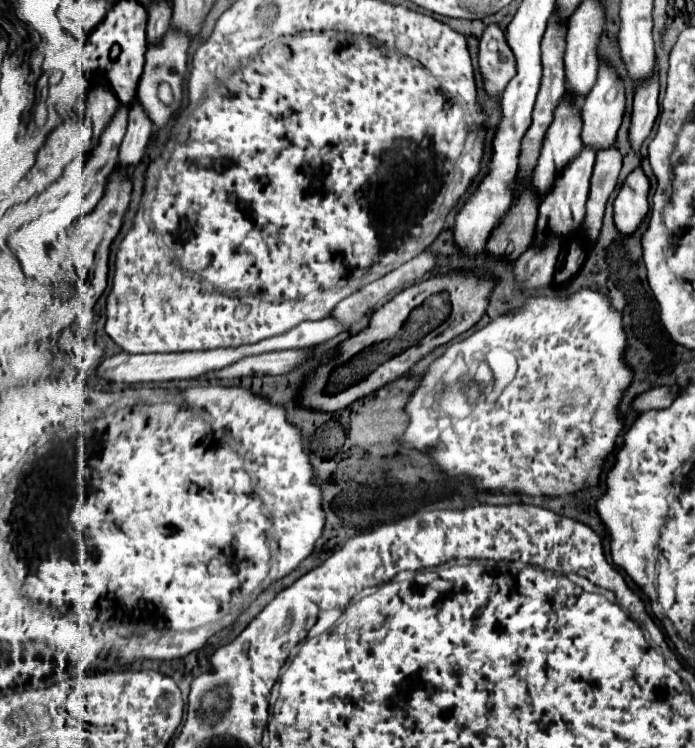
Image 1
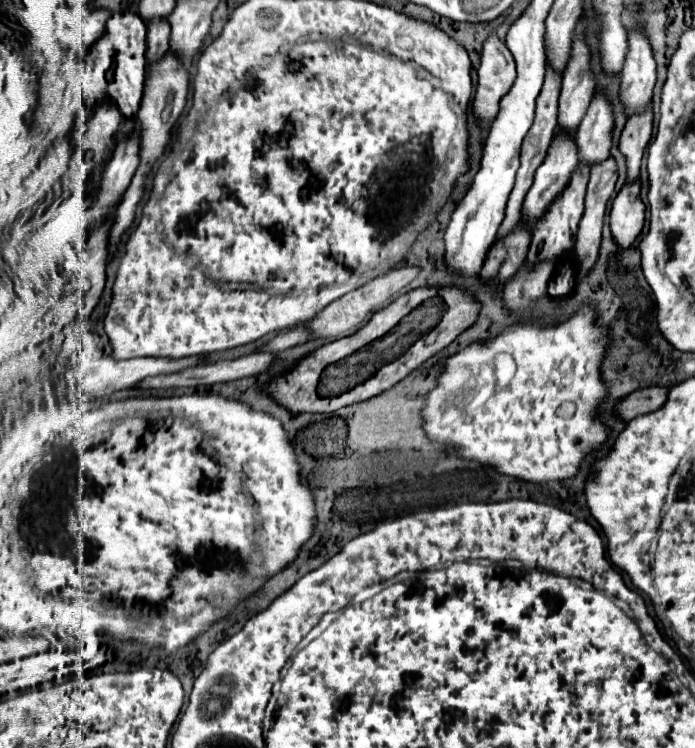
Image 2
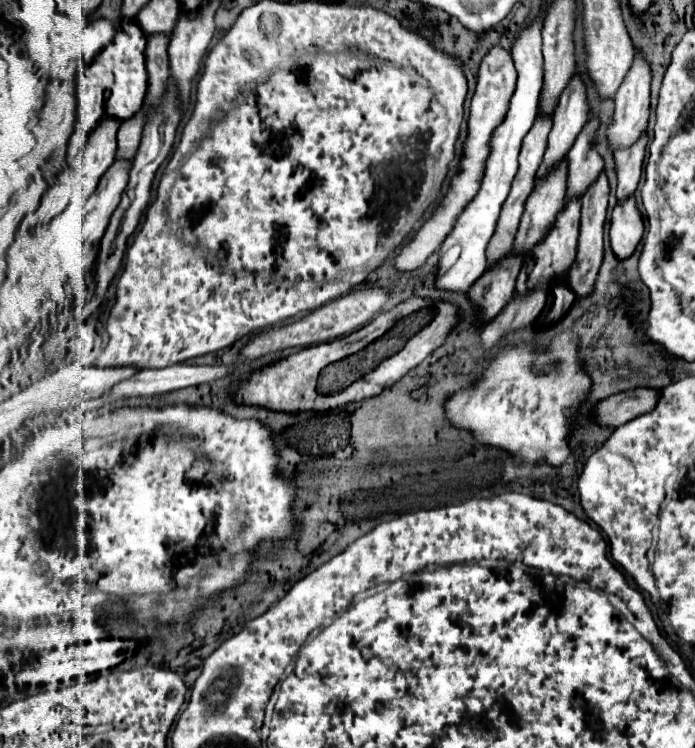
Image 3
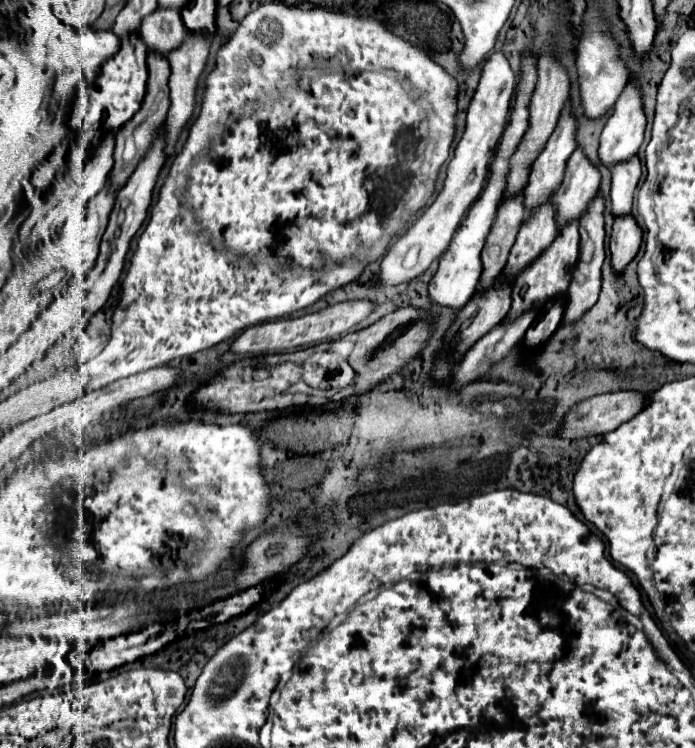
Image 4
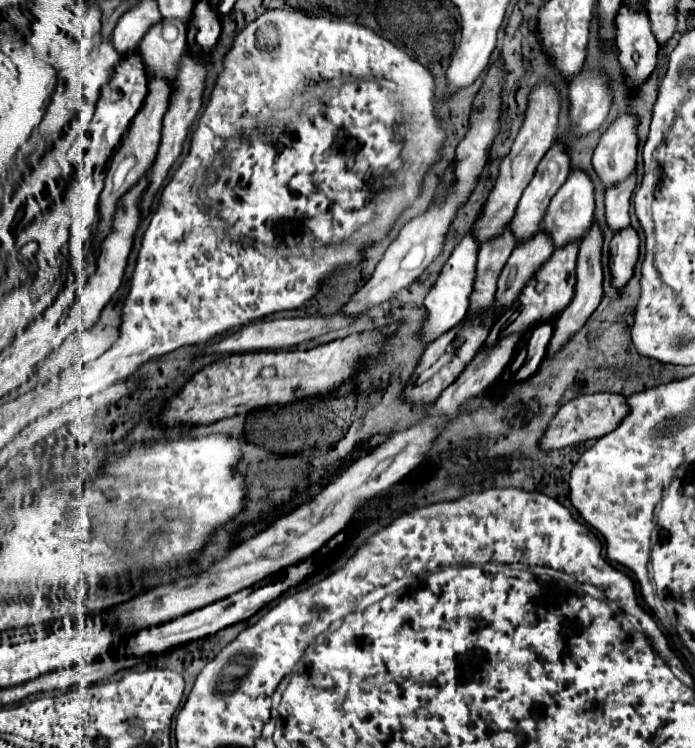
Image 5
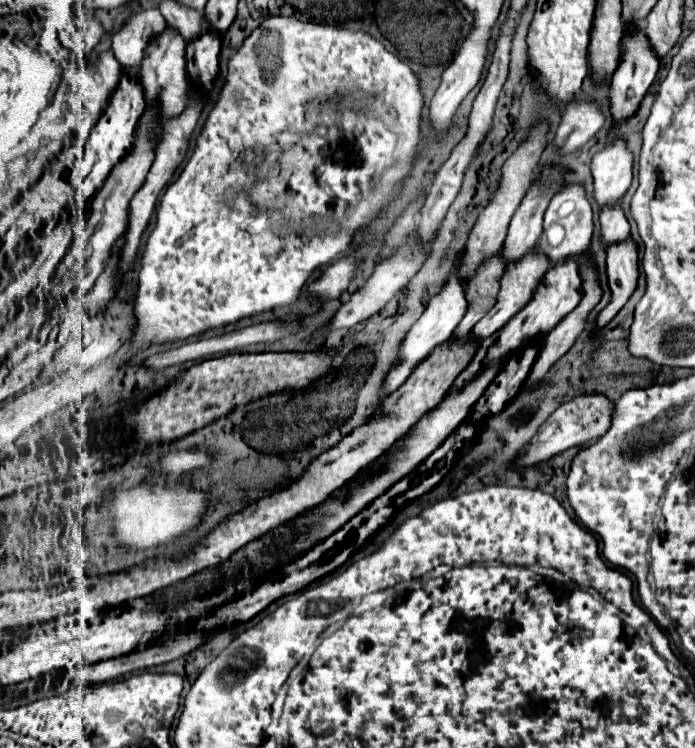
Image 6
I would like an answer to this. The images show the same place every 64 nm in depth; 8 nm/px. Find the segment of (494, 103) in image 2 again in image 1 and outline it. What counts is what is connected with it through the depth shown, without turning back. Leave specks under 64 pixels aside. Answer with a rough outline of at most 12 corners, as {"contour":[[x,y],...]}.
{"contour":[[496,24],[484,30],[478,64],[486,94],[498,98],[516,62]]}

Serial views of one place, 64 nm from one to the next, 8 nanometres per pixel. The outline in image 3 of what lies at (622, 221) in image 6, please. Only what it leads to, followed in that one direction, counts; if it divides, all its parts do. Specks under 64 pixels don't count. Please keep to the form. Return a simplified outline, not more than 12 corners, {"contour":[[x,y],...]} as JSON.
{"contour":[[646,134],[628,152],[614,154],[616,198],[634,194],[646,148]]}

